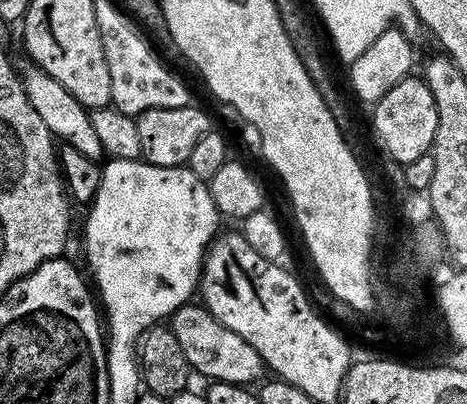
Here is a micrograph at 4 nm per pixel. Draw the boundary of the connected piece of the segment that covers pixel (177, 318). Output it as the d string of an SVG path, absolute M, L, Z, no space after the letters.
M190 302L174 310L167 326L175 334L190 369L196 375L198 372L199 375L206 376L206 381L253 386L266 375L265 360L257 353L255 346L239 338L235 330L227 330L227 326L223 326L223 322L216 320L200 303Z

